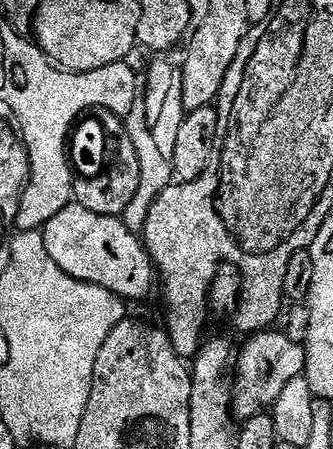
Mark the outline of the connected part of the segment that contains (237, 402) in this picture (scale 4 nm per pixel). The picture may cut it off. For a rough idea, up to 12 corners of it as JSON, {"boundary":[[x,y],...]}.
{"boundary":[[258,332],[234,359],[233,416],[271,408],[301,378],[304,348]]}

